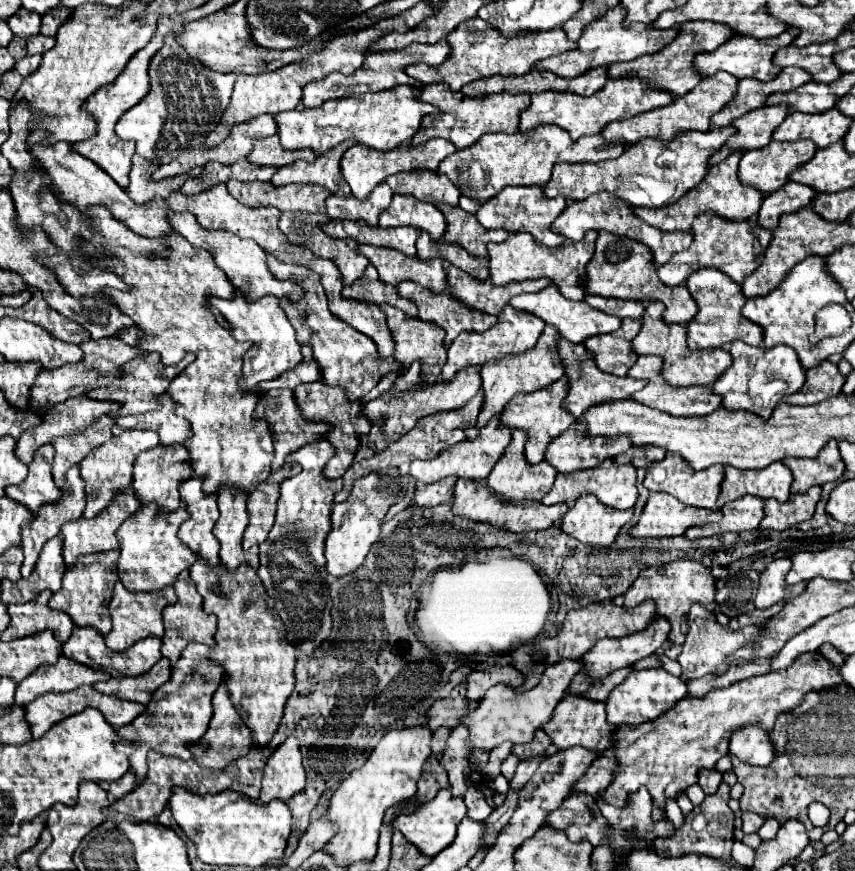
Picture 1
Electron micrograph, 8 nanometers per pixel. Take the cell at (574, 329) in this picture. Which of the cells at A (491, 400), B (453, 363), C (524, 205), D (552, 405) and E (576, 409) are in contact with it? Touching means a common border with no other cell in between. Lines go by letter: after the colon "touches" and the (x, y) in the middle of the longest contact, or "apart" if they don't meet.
A: touches (556, 327)
B: touches (528, 312)
C: apart
D: apart
E: touches (571, 340)

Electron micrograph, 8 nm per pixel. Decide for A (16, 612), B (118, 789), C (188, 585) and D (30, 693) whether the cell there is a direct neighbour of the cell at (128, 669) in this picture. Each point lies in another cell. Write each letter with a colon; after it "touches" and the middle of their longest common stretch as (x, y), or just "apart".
A: touches (70, 634)
B: apart
C: touches (160, 647)
D: touches (86, 664)

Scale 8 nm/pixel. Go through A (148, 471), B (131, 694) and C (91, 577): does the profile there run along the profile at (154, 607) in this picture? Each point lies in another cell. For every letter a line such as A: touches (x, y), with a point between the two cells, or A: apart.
A: apart
B: apart
C: touches (108, 610)

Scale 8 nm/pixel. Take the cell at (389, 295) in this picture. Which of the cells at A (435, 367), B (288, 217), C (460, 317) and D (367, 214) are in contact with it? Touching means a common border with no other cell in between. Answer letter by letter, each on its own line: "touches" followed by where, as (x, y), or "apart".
A: touches (398, 308)
B: touches (354, 280)
C: touches (408, 298)
D: apart

